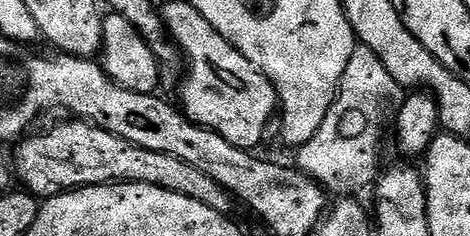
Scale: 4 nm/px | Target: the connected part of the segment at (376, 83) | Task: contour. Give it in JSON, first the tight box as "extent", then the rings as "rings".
{"extent":[296,46,399,194],"rings":[[[364,46],[354,48],[347,70],[343,70],[337,96],[323,118],[323,126],[319,126],[315,138],[296,153],[296,167],[330,193],[361,194],[357,192],[363,191],[368,184],[370,187],[379,175],[377,147],[381,144],[381,119],[389,99],[396,92],[399,92],[399,85],[376,54]]]}

